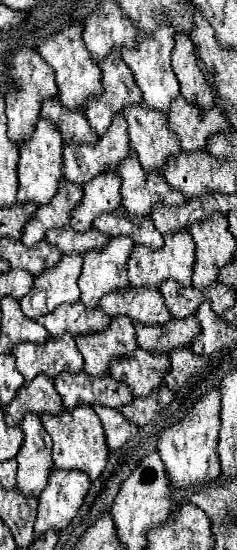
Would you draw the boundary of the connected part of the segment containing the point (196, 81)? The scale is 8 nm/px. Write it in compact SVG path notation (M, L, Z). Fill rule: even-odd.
M175 32L175 46L171 52L171 66L179 80L181 94L199 108L211 108L213 106L213 90L203 72L197 66L195 46L191 38L185 32Z

